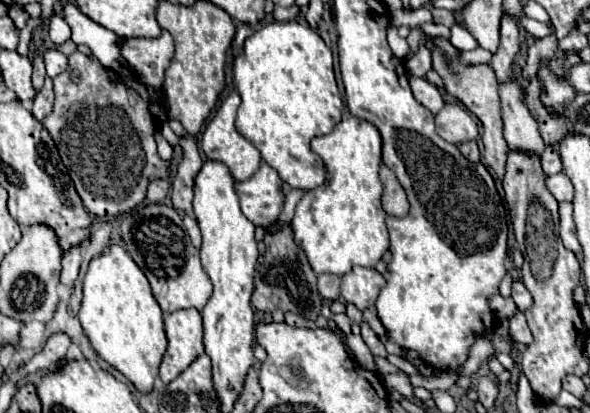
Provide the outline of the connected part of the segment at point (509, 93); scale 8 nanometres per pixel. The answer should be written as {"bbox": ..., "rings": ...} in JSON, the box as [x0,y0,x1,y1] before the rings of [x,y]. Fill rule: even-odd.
{"bbox":[499,77,545,155],"rings":[[[513,77],[507,83],[499,85],[501,113],[503,113],[503,135],[511,149],[521,149],[525,153],[539,155],[545,149],[537,121],[523,103],[523,87]]]}

